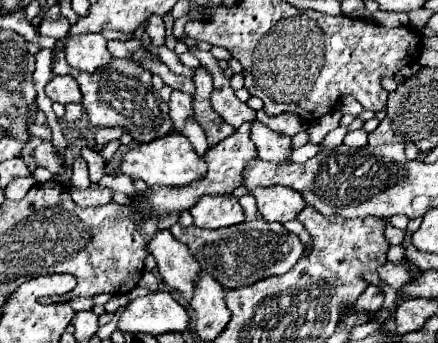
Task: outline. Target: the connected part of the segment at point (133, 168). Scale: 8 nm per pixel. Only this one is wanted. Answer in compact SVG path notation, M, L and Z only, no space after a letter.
M180 132L172 136L164 136L164 140L156 140L152 144L138 144L132 148L120 162L120 172L132 180L144 180L148 188L162 186L162 188L182 188L206 176L206 162L196 156L194 148L190 146L188 138Z

